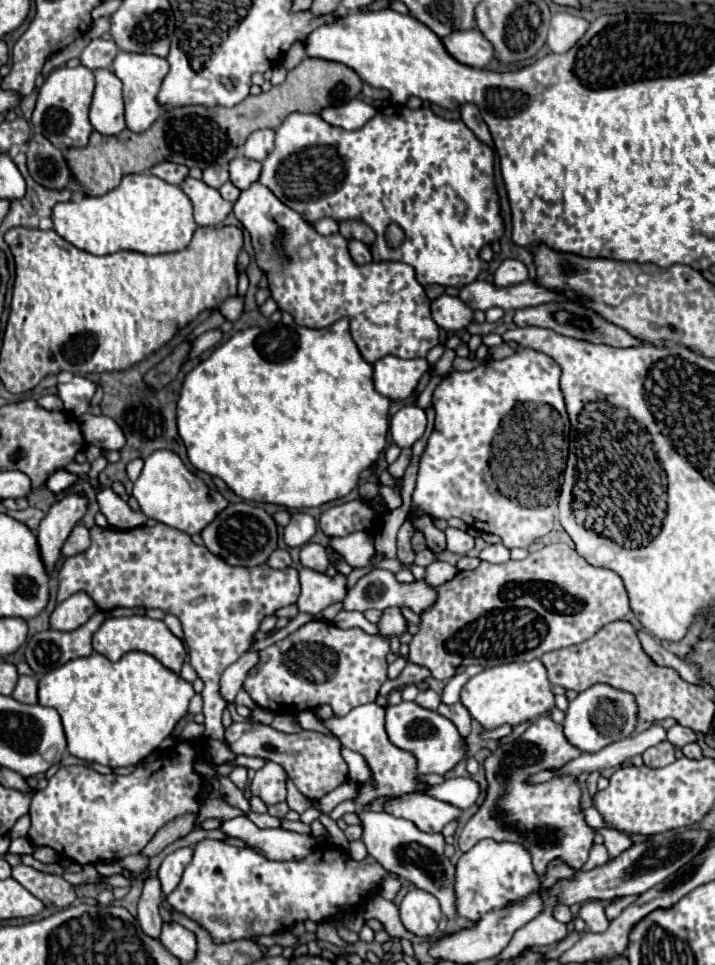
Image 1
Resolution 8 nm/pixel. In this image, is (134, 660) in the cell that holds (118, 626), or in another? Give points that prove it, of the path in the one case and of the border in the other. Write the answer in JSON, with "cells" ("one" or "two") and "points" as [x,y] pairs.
{"cells":"two","points":[[101,653],[107,659],[115,662],[120,661],[121,657],[125,653],[129,653],[129,651],[142,651],[143,653],[153,655],[162,664]]}

